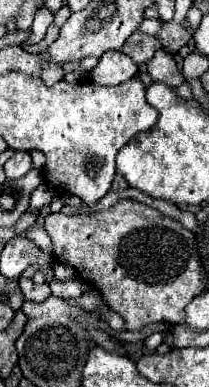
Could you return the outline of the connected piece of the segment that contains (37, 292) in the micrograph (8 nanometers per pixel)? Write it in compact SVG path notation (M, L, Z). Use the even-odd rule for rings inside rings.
M20 277L20 289L28 301L44 301L46 297L50 297L48 283L36 285L32 279L26 279L26 277Z

